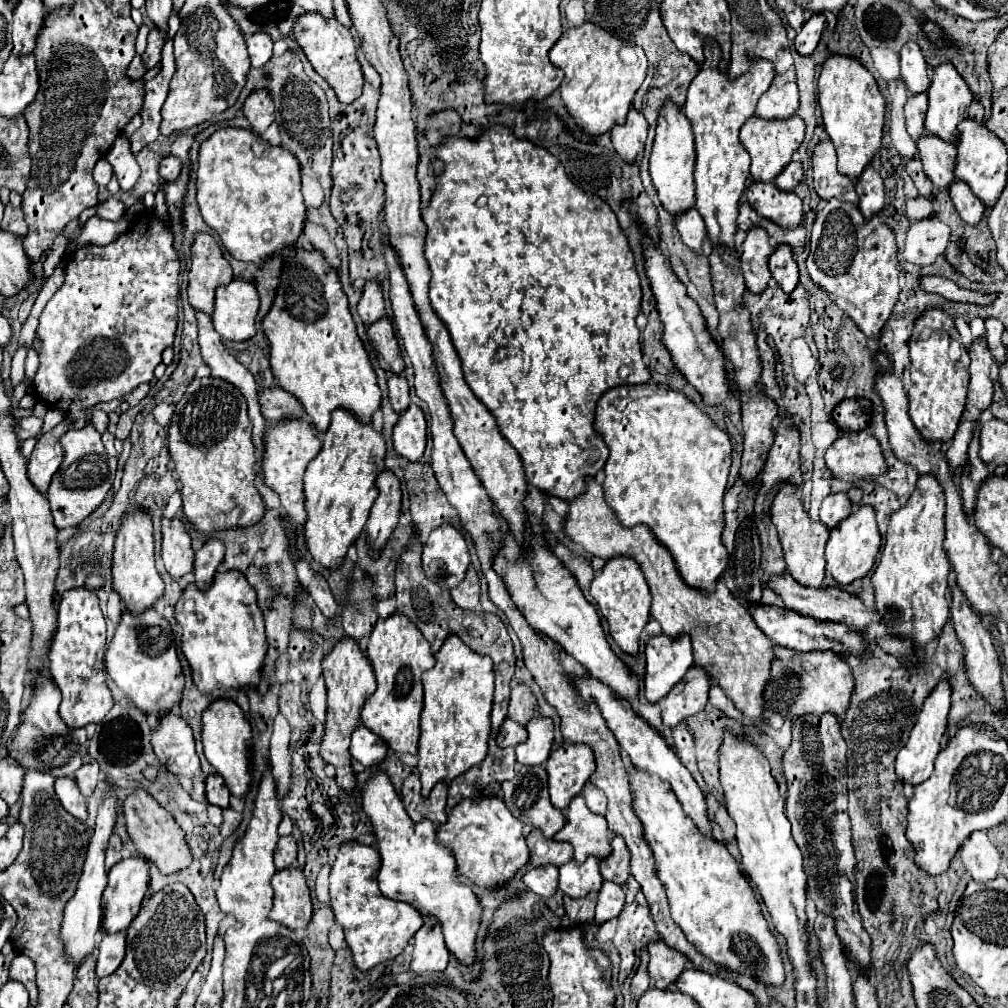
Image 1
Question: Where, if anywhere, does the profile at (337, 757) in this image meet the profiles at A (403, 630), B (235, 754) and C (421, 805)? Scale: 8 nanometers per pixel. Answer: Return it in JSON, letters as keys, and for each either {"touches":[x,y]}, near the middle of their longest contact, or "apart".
{"A":{"touches":[375,686]},"B":"apart","C":"apart"}

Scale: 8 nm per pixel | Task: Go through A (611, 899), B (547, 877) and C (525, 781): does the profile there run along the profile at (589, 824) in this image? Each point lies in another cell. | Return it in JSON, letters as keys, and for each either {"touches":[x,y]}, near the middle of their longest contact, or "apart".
{"A":"apart","B":"apart","C":{"touches":[562,826]}}

